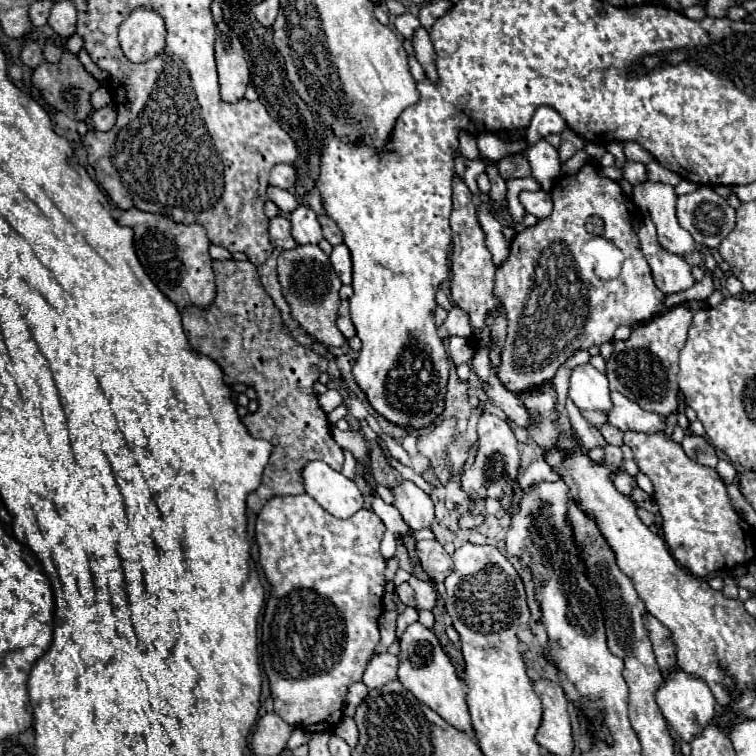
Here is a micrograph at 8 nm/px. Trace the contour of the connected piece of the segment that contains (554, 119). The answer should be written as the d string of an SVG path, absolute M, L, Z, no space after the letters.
M541 105L541 107L537 107L537 111L535 111L535 115L527 127L525 139L529 141L529 145L533 145L549 133L561 133L565 127L567 127L567 123L563 121L563 117L553 107Z

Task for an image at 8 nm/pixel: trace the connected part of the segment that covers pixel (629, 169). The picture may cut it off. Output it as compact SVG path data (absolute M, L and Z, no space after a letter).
M625 161L623 171L625 171L625 179L627 179L627 181L631 181L631 185L641 183L641 181L645 181L645 179L647 179L645 165L643 165L643 163L637 163L637 161Z

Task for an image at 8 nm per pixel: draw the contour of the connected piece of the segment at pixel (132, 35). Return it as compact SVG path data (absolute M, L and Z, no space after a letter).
M137 7L119 25L119 43L125 57L133 63L149 61L165 53L167 27L163 17L149 7Z

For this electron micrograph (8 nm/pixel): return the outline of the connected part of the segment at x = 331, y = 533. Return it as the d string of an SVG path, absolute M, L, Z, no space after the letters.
M303 493L267 501L255 527L259 561L271 583L271 597L261 623L261 661L271 683L275 713L289 725L309 733L331 731L343 719L343 699L349 685L361 681L381 641L379 617L383 613L387 561L379 545L385 525L371 509L361 509L349 519L337 519Z

